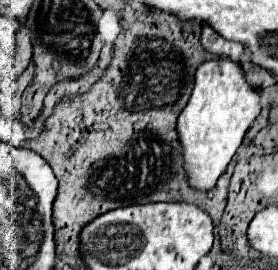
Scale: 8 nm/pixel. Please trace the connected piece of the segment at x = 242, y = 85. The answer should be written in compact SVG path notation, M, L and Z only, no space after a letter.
M217 58L203 62L197 68L189 102L177 118L183 172L191 188L201 192L209 192L215 188L219 176L227 170L227 164L235 156L245 132L249 130L251 122L259 116L259 112L259 90L247 84L241 64Z

